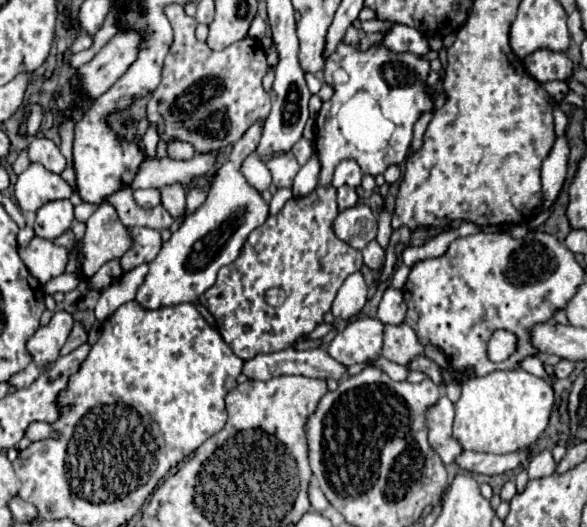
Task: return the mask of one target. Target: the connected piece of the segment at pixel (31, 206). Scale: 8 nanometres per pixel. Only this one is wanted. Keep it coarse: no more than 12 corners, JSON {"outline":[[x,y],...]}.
{"outline":[[40,164],[16,180],[16,200],[28,218],[74,188]]}

